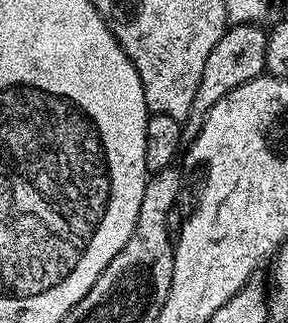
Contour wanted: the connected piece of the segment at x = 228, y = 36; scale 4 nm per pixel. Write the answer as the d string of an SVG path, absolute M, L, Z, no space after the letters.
M230 24L225 34L215 43L211 55L207 55L207 63L203 63L203 79L199 81L199 87L195 93L193 106L189 116L183 125L183 133L186 138L196 137L205 122L207 111L227 95L235 87L243 87L251 79L262 76L266 72L265 60L269 50L269 34L265 29L261 30L260 24L256 25L235 25Z

